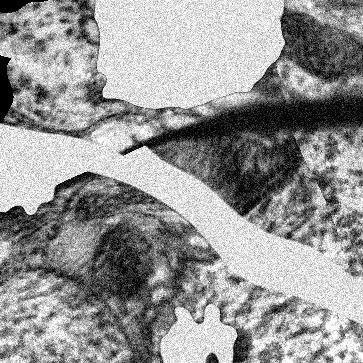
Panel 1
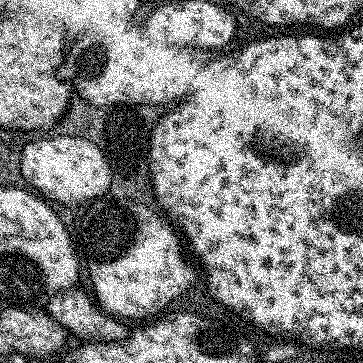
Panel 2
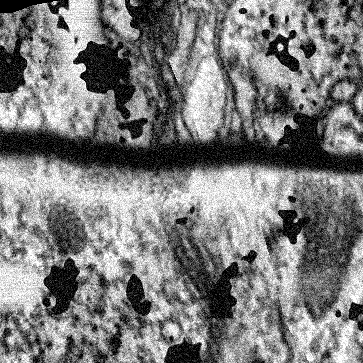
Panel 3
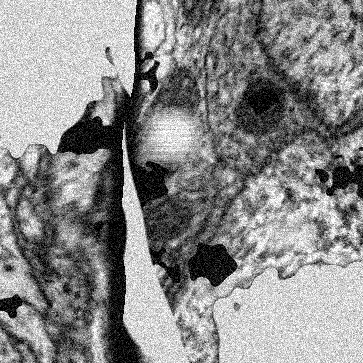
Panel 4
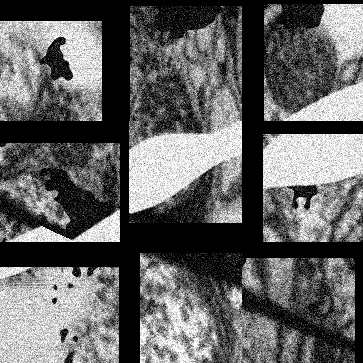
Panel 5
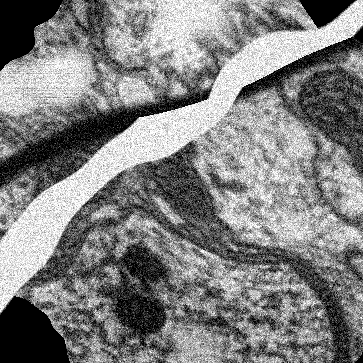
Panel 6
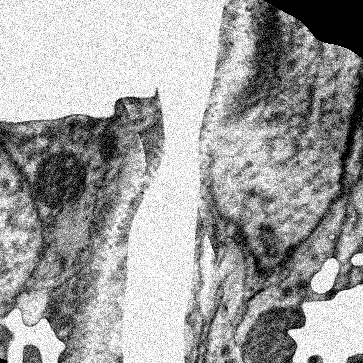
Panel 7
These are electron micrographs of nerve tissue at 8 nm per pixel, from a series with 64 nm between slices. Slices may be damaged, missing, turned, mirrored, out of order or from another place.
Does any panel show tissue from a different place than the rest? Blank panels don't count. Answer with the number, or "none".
2

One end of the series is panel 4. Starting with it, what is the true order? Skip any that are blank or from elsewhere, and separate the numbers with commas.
4, 5, 7, 1, 3, 6

